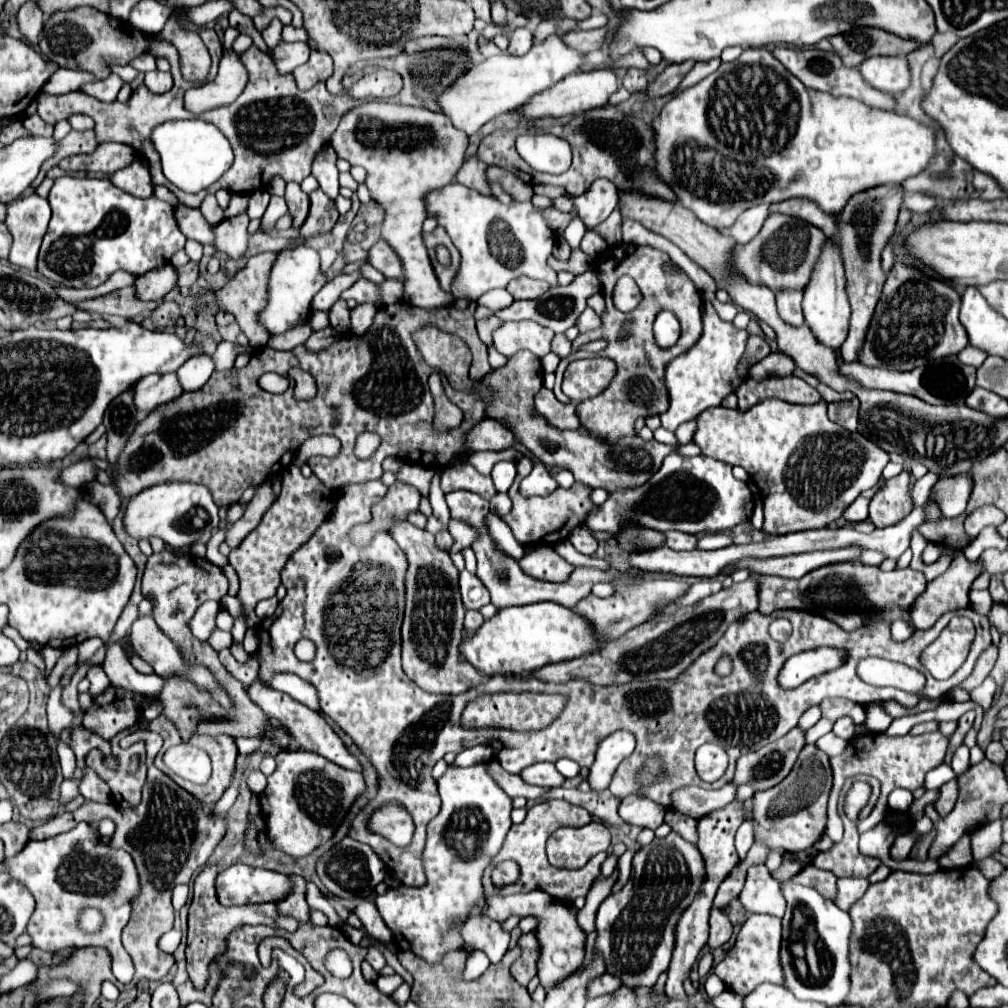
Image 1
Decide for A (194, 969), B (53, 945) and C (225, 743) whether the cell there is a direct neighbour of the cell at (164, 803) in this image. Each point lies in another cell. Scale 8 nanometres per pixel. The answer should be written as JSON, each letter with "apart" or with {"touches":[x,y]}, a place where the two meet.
{"A":{"touches":[201,867]},"B":{"touches":[131,907]},"C":{"touches":[190,793]}}

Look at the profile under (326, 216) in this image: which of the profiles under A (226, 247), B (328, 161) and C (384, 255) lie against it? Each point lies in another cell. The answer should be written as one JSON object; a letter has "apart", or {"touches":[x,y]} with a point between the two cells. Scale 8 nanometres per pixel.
{"A":"apart","B":{"touches":[325,192]},"C":"apart"}

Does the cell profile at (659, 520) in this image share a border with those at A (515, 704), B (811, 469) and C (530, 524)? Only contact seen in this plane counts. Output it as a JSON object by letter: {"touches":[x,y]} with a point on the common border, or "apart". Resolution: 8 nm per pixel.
{"A":"apart","B":{"touches":[717,459]},"C":{"touches":[588,514]}}

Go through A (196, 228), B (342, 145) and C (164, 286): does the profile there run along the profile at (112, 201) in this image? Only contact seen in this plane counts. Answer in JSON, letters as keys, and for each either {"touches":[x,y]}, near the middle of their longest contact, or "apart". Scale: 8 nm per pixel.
{"A":{"touches":[177,224]},"B":"apart","C":{"touches":[153,269]}}

